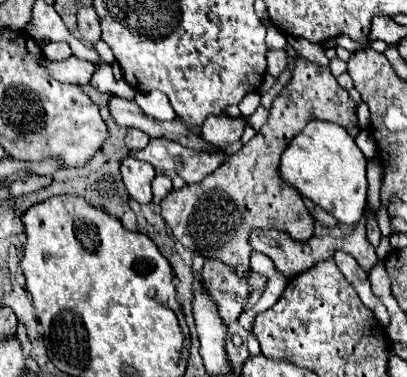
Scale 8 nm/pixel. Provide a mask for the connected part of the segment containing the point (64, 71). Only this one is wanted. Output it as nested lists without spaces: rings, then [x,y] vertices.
[[[70,56],[68,60],[62,60],[62,62],[50,62],[48,60],[48,70],[52,76],[56,76],[56,80],[60,82],[72,82],[72,84],[78,84],[78,86],[84,86],[86,82],[90,82],[90,76],[92,76],[92,66],[90,62],[84,62],[76,56]]]

